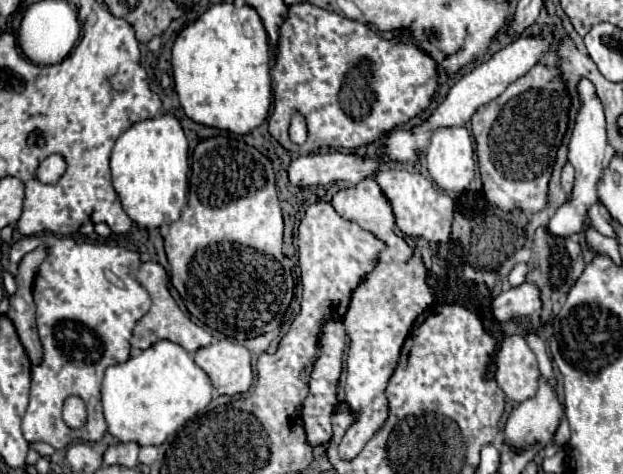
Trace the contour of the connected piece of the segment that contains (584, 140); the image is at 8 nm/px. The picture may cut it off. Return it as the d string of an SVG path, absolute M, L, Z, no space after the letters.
M581 80L577 88L579 88L583 106L579 110L571 140L569 140L569 162L575 168L575 186L573 186L571 196L565 200L565 204L555 212L555 216L547 224L551 235L565 238L585 230L587 210L591 208L591 204L597 202L597 182L603 176L603 160L605 160L605 148L607 148L605 116L603 116L603 106L595 94L595 86L589 80Z

